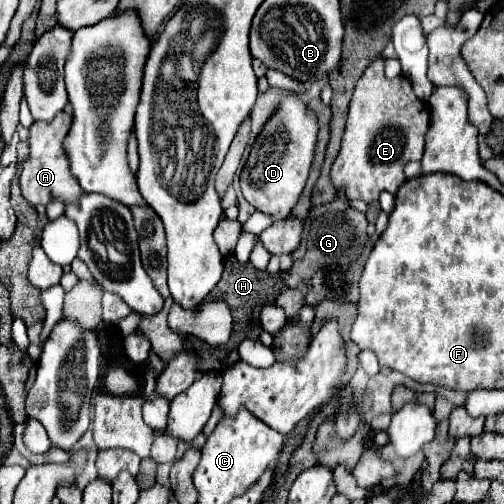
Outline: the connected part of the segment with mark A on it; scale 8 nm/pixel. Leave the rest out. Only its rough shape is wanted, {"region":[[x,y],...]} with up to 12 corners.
{"region":[[73,118],[33,122],[19,186],[33,208],[79,202],[63,142]]}

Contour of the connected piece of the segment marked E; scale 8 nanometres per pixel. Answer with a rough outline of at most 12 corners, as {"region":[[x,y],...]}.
{"region":[[379,56],[359,78],[335,188],[367,204],[423,156],[429,106]]}

